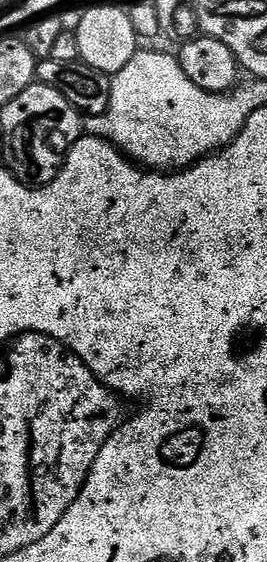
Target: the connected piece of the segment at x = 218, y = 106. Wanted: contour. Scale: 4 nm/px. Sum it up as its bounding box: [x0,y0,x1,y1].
[99,53,249,171]

